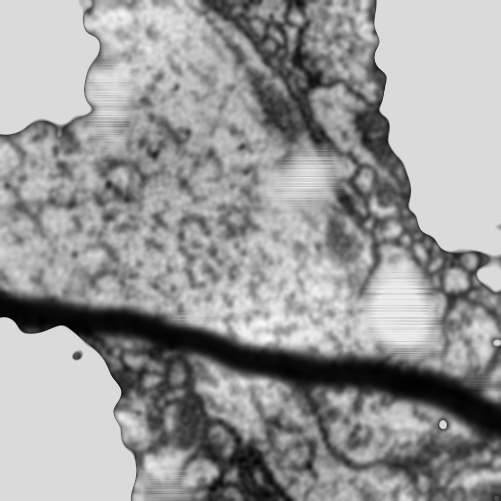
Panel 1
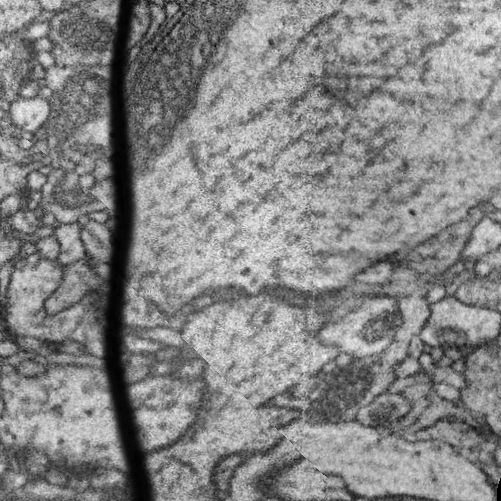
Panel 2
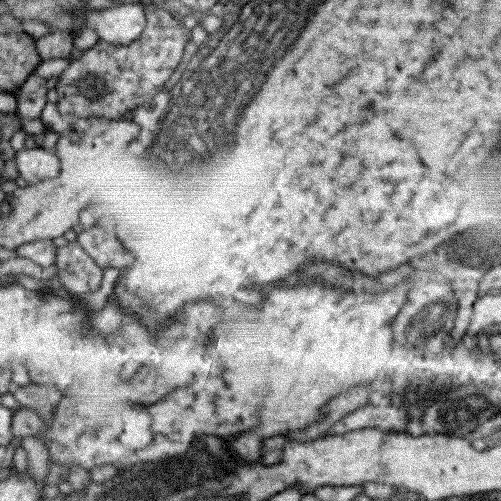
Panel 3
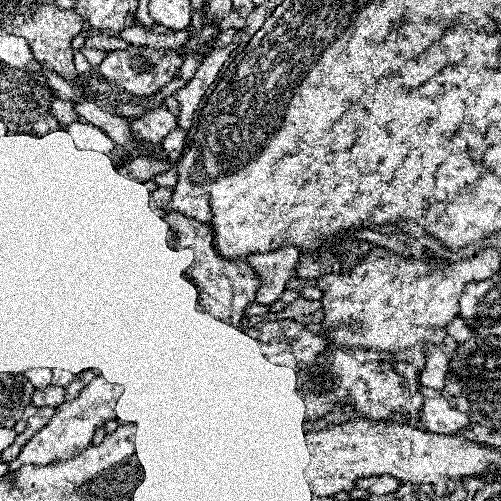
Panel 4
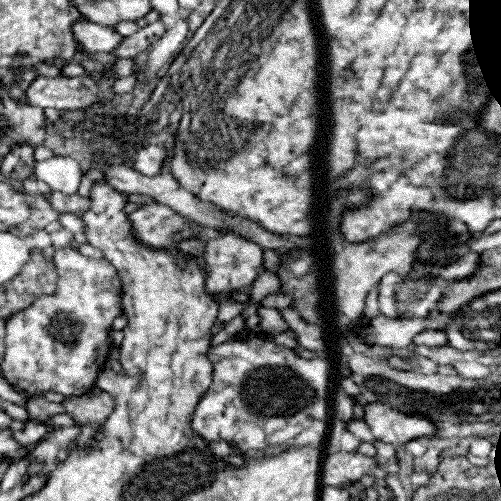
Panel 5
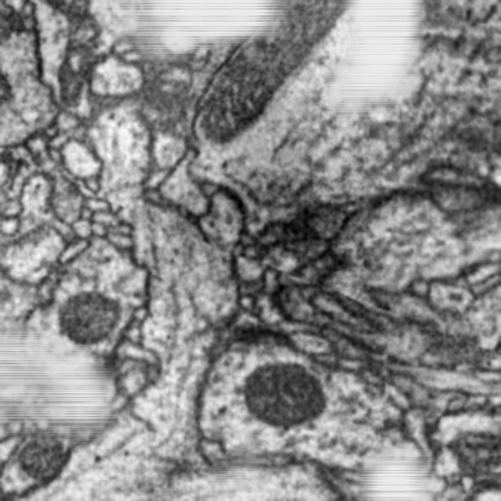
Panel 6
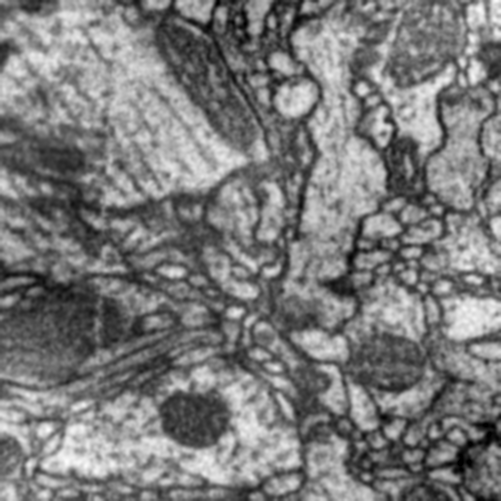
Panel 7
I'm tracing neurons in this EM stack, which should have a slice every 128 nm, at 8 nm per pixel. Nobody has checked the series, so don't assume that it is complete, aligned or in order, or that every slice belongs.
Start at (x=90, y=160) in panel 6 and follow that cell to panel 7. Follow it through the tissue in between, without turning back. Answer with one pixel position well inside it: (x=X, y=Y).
(x=384, y=226)

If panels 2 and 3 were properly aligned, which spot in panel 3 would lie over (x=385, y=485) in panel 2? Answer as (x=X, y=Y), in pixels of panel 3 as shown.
(x=463, y=489)

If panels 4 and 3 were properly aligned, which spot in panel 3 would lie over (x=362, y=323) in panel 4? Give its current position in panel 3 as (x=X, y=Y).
(x=304, y=334)

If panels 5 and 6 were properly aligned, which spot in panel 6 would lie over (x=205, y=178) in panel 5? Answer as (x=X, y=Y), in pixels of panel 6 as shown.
(x=208, y=169)

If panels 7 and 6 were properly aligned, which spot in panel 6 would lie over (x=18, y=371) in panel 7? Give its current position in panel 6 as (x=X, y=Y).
(x=464, y=364)

